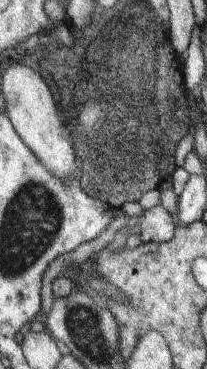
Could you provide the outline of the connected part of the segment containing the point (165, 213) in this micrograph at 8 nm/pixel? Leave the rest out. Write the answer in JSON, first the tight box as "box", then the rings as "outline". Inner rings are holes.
{"box":[142,204,177,242],"outline":[[[163,204],[147,210],[142,217],[143,242],[171,242],[176,237],[177,222],[177,217],[172,215]]]}

